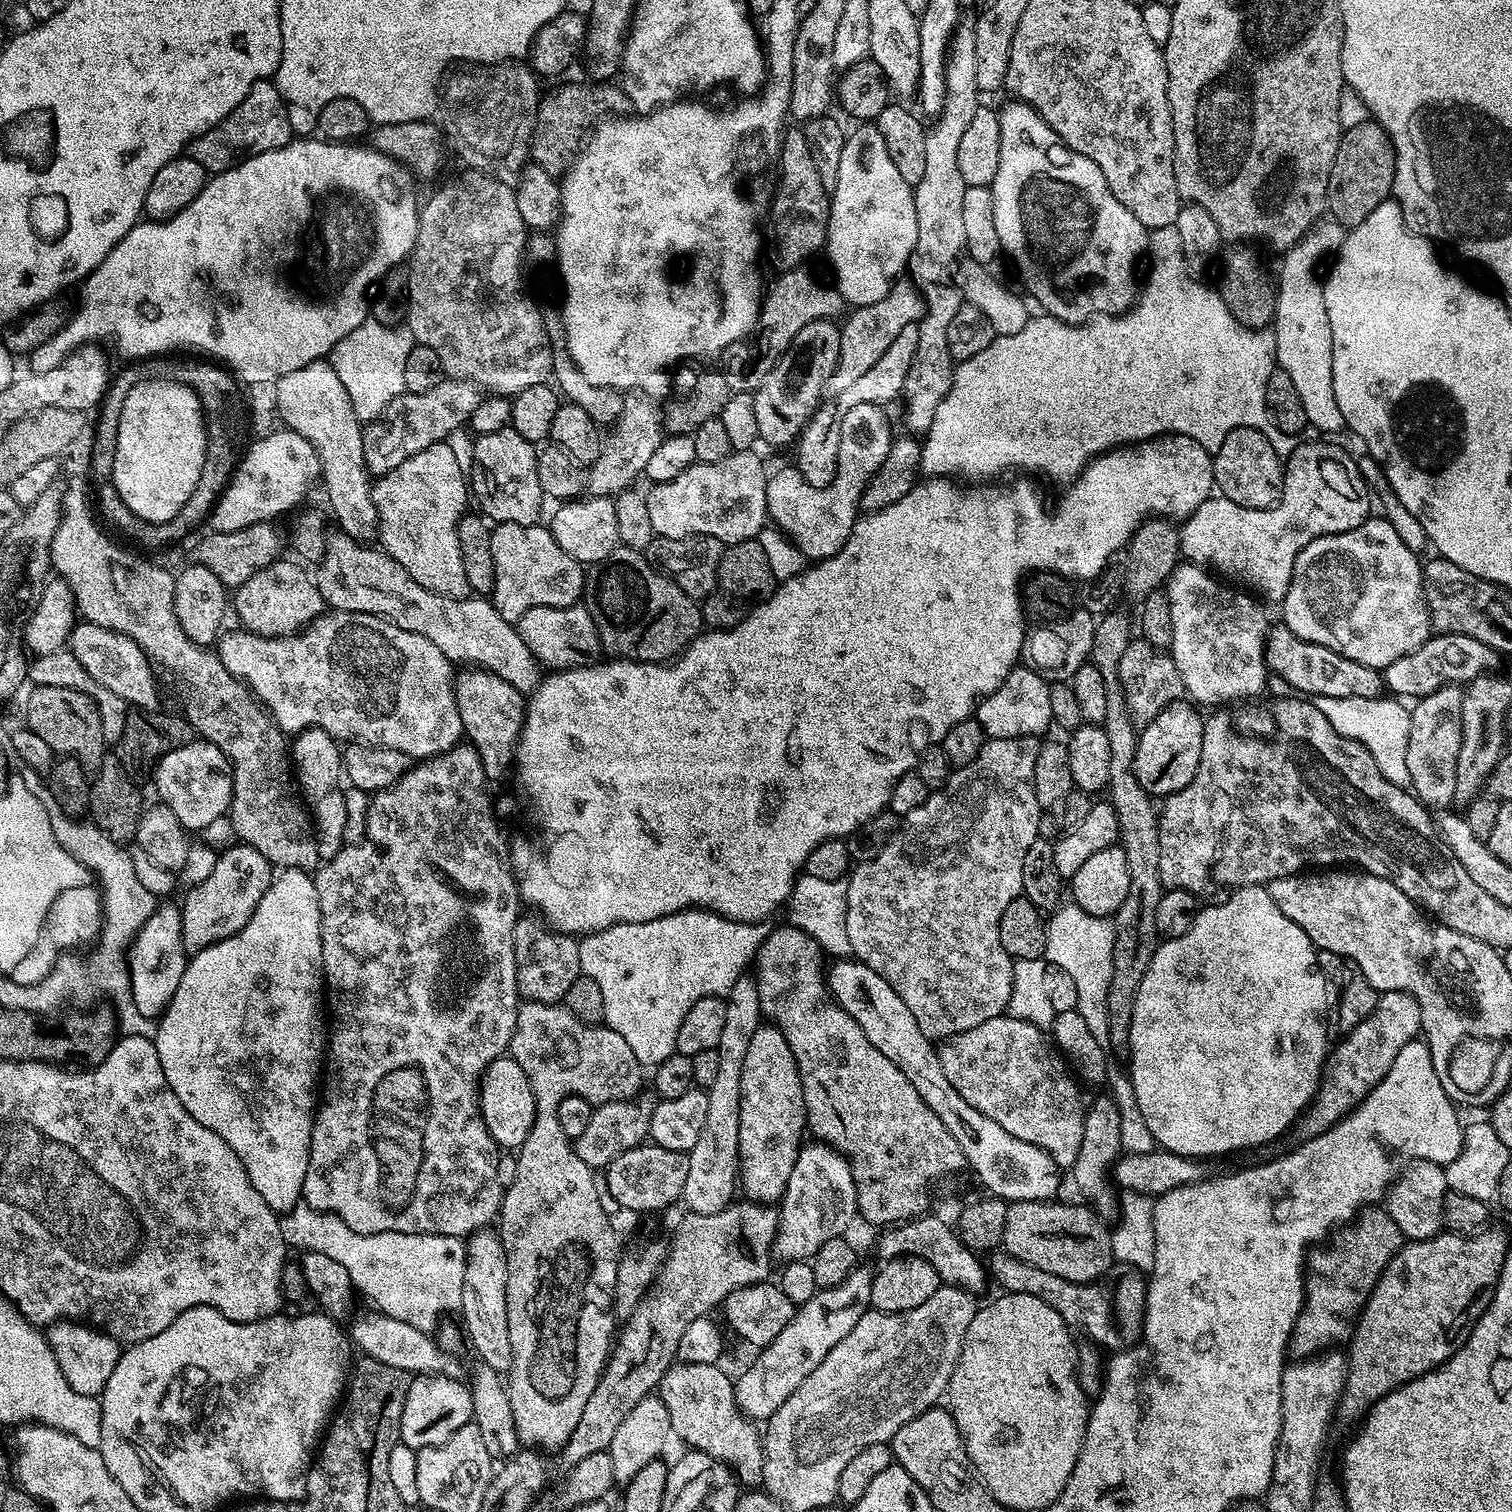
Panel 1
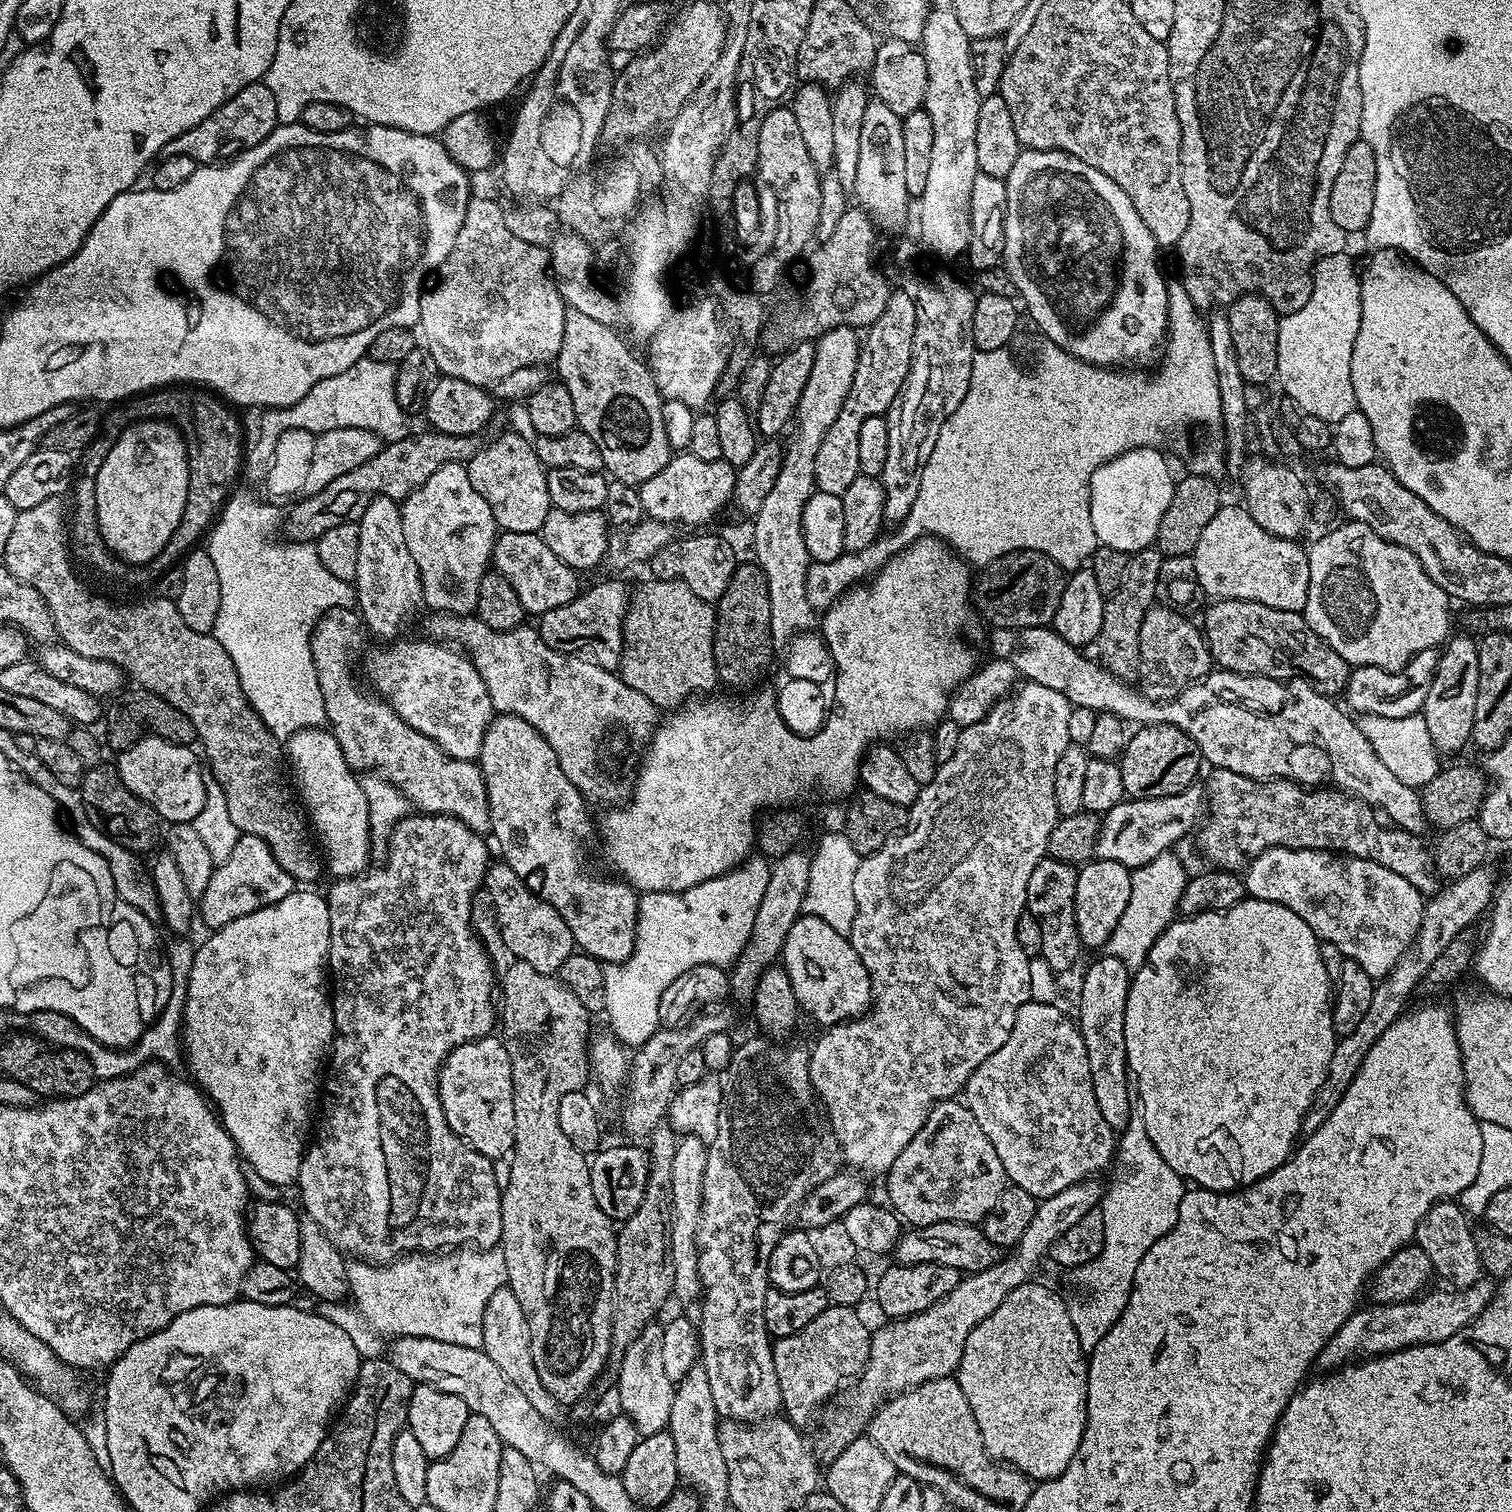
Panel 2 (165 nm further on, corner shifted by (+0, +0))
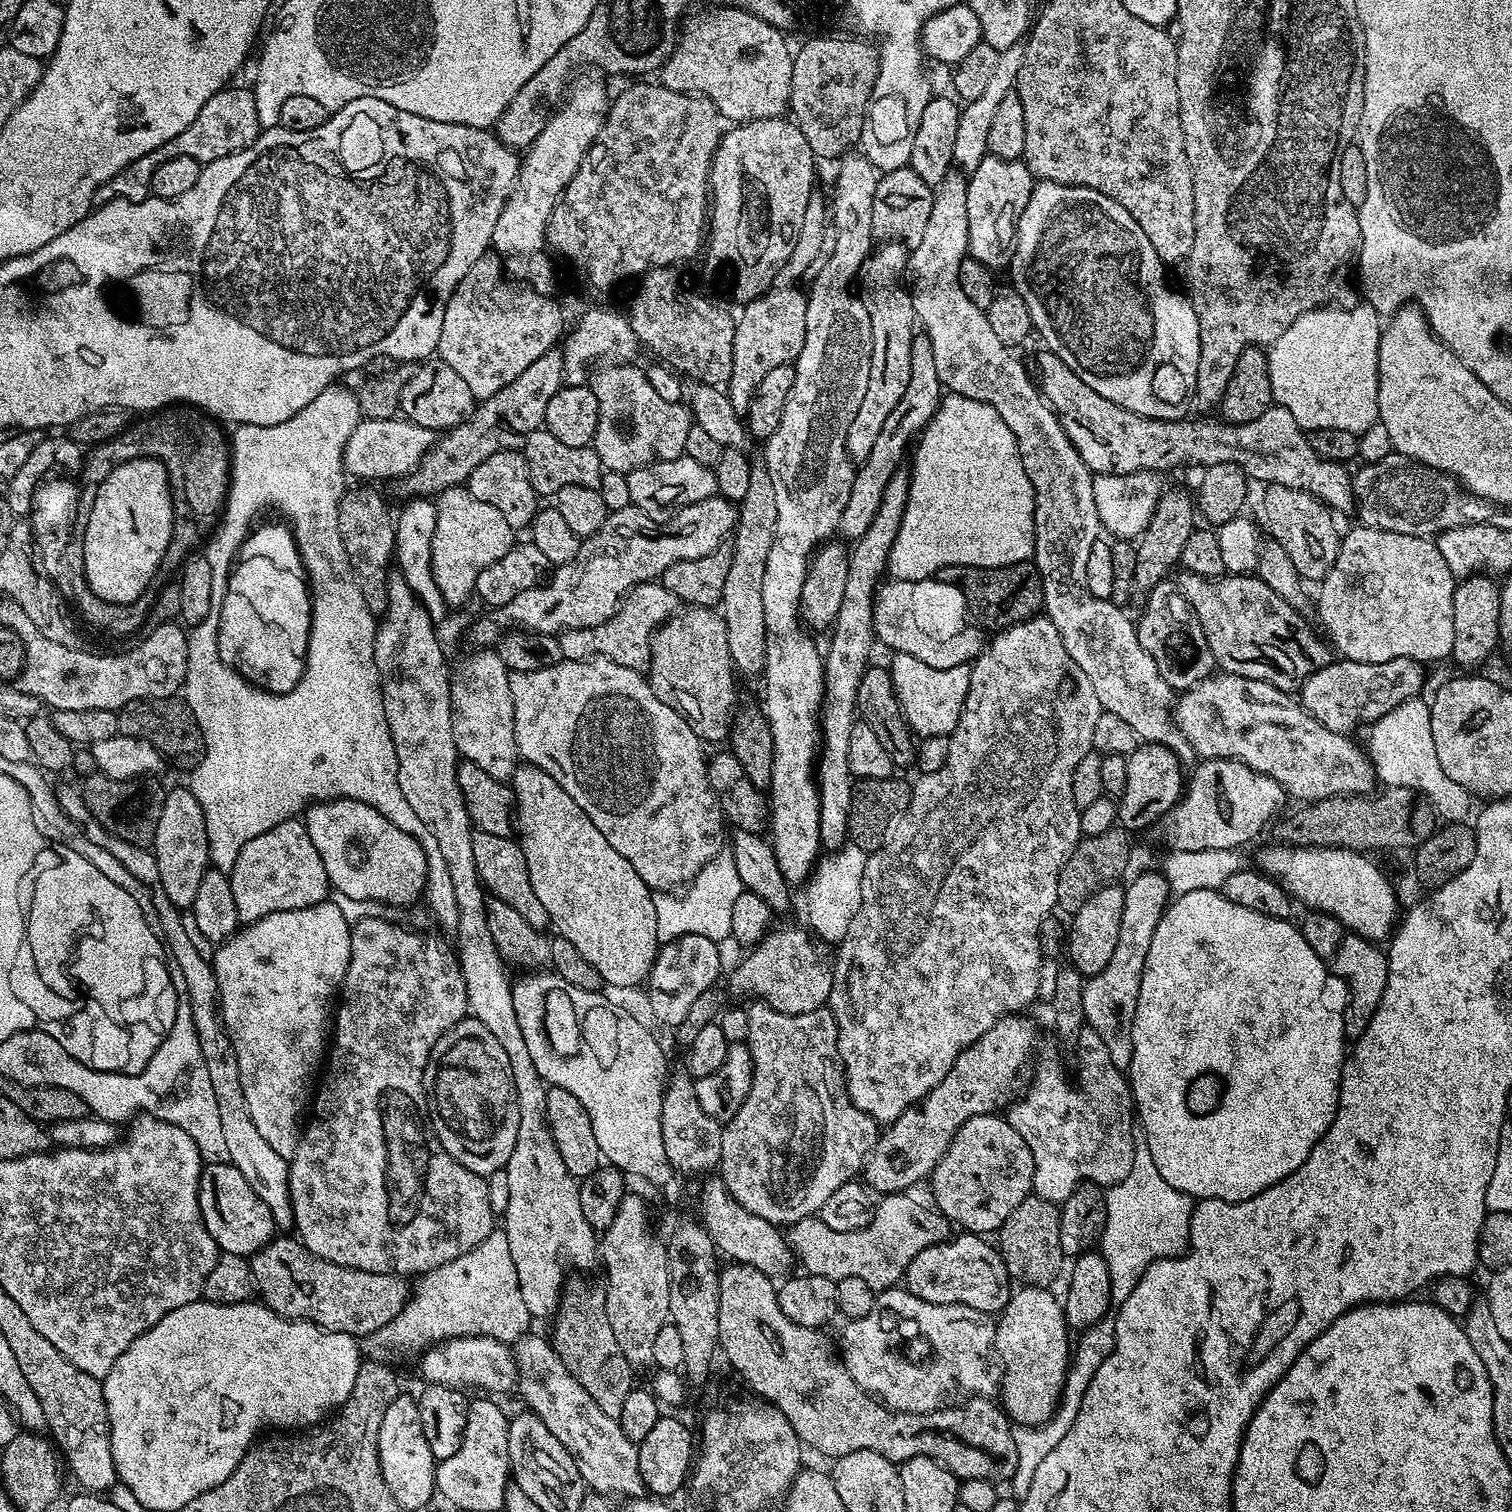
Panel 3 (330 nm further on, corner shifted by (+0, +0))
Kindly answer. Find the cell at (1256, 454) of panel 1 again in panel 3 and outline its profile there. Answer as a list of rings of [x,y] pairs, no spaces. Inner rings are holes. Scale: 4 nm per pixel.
[[[1277,484],[1265,487],[1264,491],[1264,520],[1268,523],[1267,535],[1277,540],[1286,553],[1290,556],[1290,561],[1294,564],[1294,569],[1303,577],[1305,581],[1319,582],[1334,566],[1334,562],[1338,558],[1338,550],[1340,549],[1341,533],[1336,533],[1336,524],[1333,513],[1324,505],[1321,500],[1317,500],[1315,496],[1311,496],[1308,492],[1302,490],[1294,490],[1286,486],[1278,486]]]

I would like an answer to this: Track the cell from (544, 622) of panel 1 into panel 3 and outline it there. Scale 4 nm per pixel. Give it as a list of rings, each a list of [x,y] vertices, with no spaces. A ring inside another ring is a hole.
[[[639,584],[628,591],[627,596],[620,602],[619,610],[606,622],[593,628],[566,628],[559,633],[560,649],[566,660],[590,660],[605,656],[608,660],[618,662],[618,666],[647,673],[652,635],[661,624],[676,615],[680,607],[680,600],[670,594],[664,584]]]

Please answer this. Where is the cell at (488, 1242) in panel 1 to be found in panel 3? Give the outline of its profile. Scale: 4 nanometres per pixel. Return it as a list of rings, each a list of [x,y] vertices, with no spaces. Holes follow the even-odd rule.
[[[532,1335],[519,1336],[511,1345],[519,1376],[518,1393],[528,1403],[525,1404],[527,1411],[546,1422],[546,1430],[566,1446],[591,1491],[607,1498],[641,1497],[646,1489],[638,1468],[638,1446],[622,1433],[619,1420],[603,1413],[594,1398],[578,1386],[578,1378],[562,1366],[562,1358],[558,1358],[551,1339]]]

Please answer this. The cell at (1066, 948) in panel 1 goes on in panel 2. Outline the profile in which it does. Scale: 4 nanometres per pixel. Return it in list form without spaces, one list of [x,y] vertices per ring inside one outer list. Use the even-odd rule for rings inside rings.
[[[1175,851],[1163,852],[1154,858],[1154,862],[1131,869],[1130,902],[1126,902],[1126,911],[1106,945],[1107,955],[1118,958],[1130,970],[1143,966],[1144,959],[1150,954],[1150,946],[1154,946],[1156,939],[1177,919],[1190,872],[1184,869],[1183,862],[1176,855]]]

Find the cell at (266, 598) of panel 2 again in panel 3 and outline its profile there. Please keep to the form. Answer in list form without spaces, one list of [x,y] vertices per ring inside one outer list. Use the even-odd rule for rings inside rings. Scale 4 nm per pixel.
[[[340,387],[322,390],[310,406],[298,410],[298,414],[286,422],[278,422],[274,426],[241,424],[230,436],[232,474],[228,499],[212,535],[202,548],[206,562],[210,562],[210,574],[217,578],[227,577],[253,527],[252,519],[263,508],[277,508],[292,529],[300,561],[304,563],[304,575],[308,578],[308,590],[312,597],[312,625],[302,683],[296,684],[292,692],[279,694],[256,687],[229,664],[222,662],[218,650],[219,615],[207,616],[202,622],[191,625],[188,632],[188,669],[184,679],[186,691],[182,699],[200,727],[204,757],[191,769],[190,787],[206,826],[211,867],[227,873],[231,873],[242,846],[246,846],[250,838],[258,838],[258,834],[266,834],[266,830],[274,830],[274,826],[299,817],[313,802],[357,800],[378,810],[378,814],[390,818],[398,830],[406,830],[406,834],[420,841],[428,863],[428,908],[442,927],[455,930],[458,926],[458,901],[454,896],[454,882],[450,882],[450,870],[446,870],[446,858],[442,858],[438,842],[434,842],[426,826],[418,822],[418,814],[410,810],[398,786],[398,758],[394,754],[394,742],[386,722],[378,666],[374,662],[378,620],[366,606],[366,598],[362,598],[362,590],[350,566],[350,554],[346,554],[346,546],[342,546],[342,534],[338,530],[338,506],[340,497],[346,491],[344,447],[362,419],[356,392]]]

